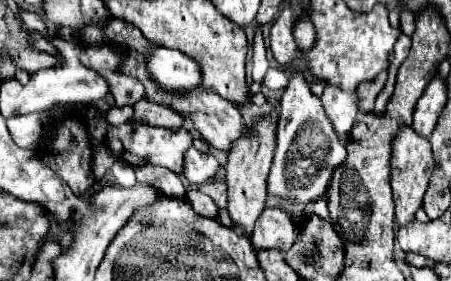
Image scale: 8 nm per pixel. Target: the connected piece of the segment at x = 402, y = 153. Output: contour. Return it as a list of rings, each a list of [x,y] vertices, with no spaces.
[[[401,126],[397,136],[393,138],[393,154],[391,154],[391,188],[395,200],[395,222],[399,226],[413,220],[417,208],[421,208],[433,168],[435,160],[429,138],[423,138],[417,132],[413,132],[411,126]]]

